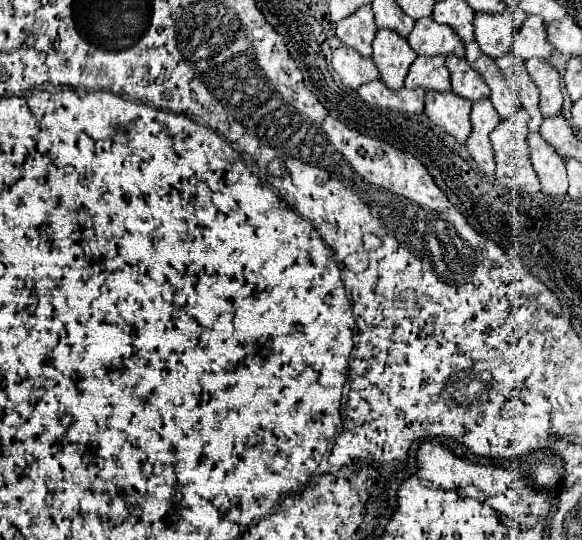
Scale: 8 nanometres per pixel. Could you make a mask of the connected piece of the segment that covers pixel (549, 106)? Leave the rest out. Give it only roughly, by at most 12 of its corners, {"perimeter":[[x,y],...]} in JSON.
{"perimeter":[[539,59],[525,63],[541,93],[543,117],[563,109],[559,73]]}

